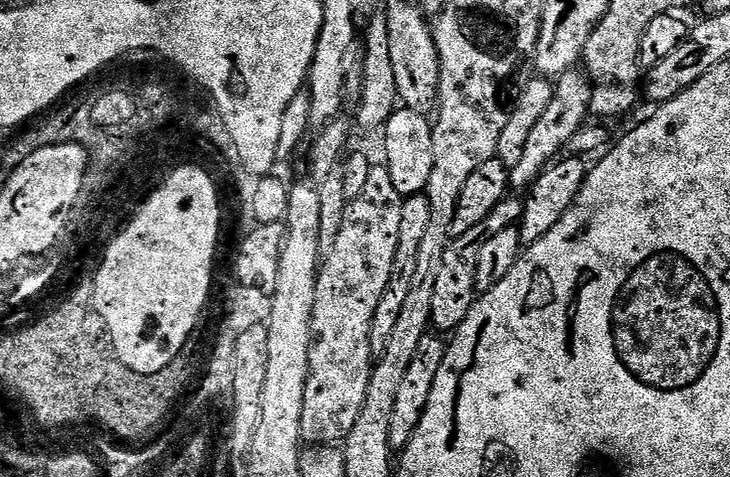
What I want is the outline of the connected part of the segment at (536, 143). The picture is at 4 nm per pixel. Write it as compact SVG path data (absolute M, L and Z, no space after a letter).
M579 67L555 77L550 106L546 106L542 118L538 118L538 123L534 126L529 141L526 142L526 151L518 161L518 166L514 166L508 173L508 182L513 189L530 189L544 169L571 145L572 139L589 119L592 111L592 85L592 77Z

